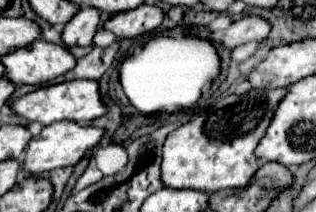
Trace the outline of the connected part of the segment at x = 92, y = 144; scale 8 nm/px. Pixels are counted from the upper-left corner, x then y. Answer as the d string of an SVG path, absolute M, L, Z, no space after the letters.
M60 120L54 122L50 126L46 126L40 136L34 136L28 144L26 150L26 160L24 160L24 168L32 174L42 174L46 170L54 170L54 168L66 168L66 166L76 166L84 154L92 148L96 148L100 144L100 140L104 138L106 130L104 128L96 128L96 126L86 126L86 124L78 124L72 120Z

